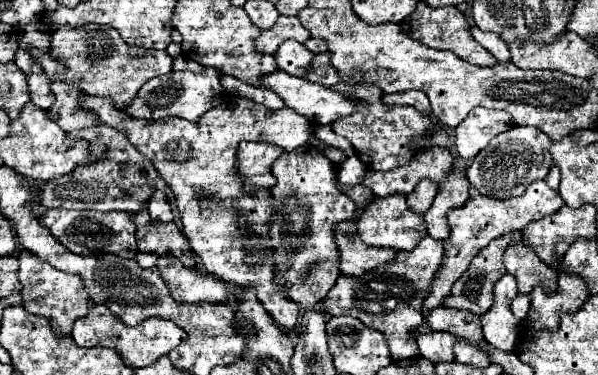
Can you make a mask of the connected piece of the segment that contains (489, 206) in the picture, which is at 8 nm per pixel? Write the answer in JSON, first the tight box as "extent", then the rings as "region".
{"extent":[422,180,564,316],"region":[[[536,180],[526,194],[518,196],[518,198],[508,198],[508,200],[494,200],[494,198],[484,198],[484,196],[474,196],[468,200],[466,206],[456,208],[448,214],[448,224],[450,224],[450,238],[444,242],[444,260],[442,266],[438,270],[438,274],[434,276],[432,288],[428,292],[428,296],[424,298],[422,304],[422,316],[426,316],[430,310],[444,306],[444,300],[450,296],[452,284],[458,280],[458,276],[462,276],[462,272],[468,268],[470,260],[474,258],[474,254],[478,250],[482,250],[484,246],[488,246],[494,238],[508,234],[512,230],[522,230],[526,228],[530,222],[536,222],[548,214],[554,214],[556,210],[560,210],[564,206],[562,196],[558,194],[558,190],[552,190],[544,180]]]}

